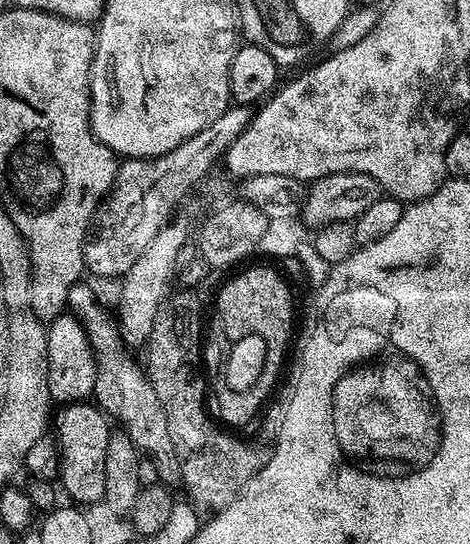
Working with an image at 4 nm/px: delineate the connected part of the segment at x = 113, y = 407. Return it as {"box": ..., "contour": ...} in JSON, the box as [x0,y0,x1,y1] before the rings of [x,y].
{"box":[66,282,182,486],"contour":[[[79,282],[68,290],[66,306],[69,315],[78,319],[84,334],[88,338],[90,348],[94,352],[96,366],[96,382],[94,383],[93,399],[97,407],[106,413],[107,417],[119,420],[121,431],[130,435],[139,453],[153,460],[158,470],[158,479],[163,485],[174,486],[182,479],[180,466],[175,455],[171,455],[172,442],[167,440],[165,420],[161,408],[155,400],[150,380],[146,377],[145,367],[134,361],[131,349],[124,342],[118,329],[117,319],[98,301],[98,296],[86,285]]]}

